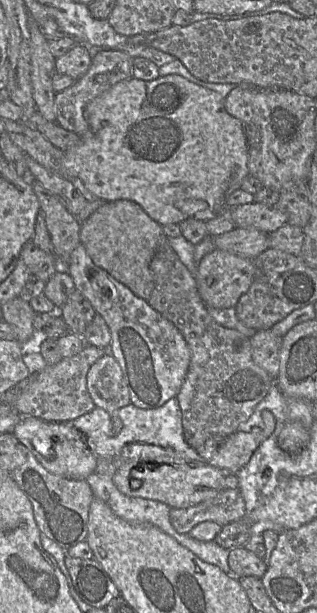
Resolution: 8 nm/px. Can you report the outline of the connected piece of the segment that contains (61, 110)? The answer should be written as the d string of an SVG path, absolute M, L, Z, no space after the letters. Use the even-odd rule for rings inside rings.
M101 49L93 56L91 66L78 80L67 89L56 93L56 122L65 130L71 131L82 137L89 129L84 117L87 104L118 82L133 77L132 67L134 58L124 51Z

